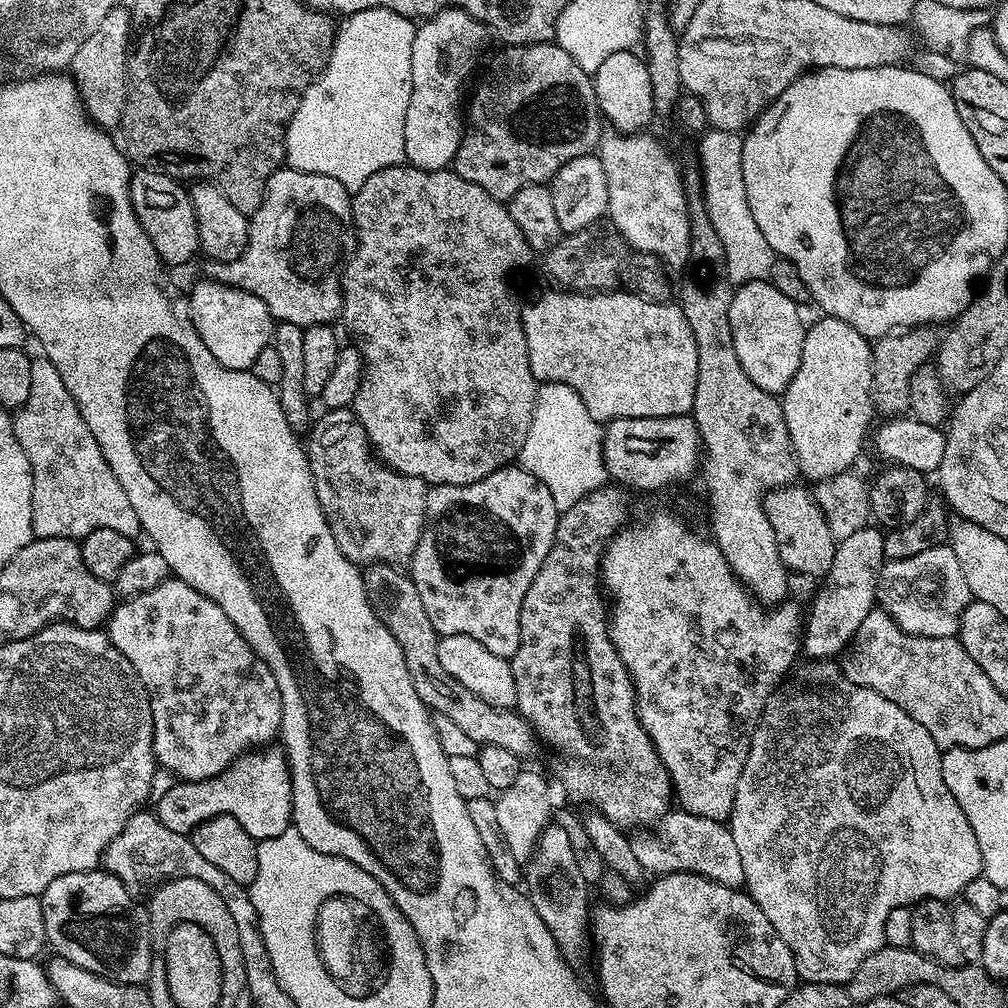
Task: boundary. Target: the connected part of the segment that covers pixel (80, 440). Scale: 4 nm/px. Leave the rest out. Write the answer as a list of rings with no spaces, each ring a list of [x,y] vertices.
[[[47,358],[33,359],[30,366],[30,396],[26,398],[24,405],[15,409],[10,427],[16,436],[16,444],[22,446],[24,458],[30,462],[32,471],[30,518],[33,537],[82,538],[99,528],[118,530],[118,534],[126,534],[133,538],[141,535],[138,514],[134,514],[134,506],[130,506],[130,498],[126,498],[126,490],[122,490],[118,478],[114,478],[114,470],[110,470],[106,458],[102,458],[102,450],[98,450],[98,442],[94,442],[94,434],[90,434],[90,426],[86,426],[86,418],[82,418],[70,390],[66,390],[66,382],[62,382],[62,374],[54,370],[54,362],[50,362]]]

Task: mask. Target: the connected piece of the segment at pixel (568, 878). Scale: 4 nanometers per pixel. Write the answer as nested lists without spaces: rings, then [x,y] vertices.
[[[552,822],[542,830],[536,839],[536,849],[523,869],[522,884],[538,918],[546,922],[558,950],[569,964],[579,966],[584,960],[584,947],[590,944],[590,882],[582,874],[576,851],[570,847],[570,838],[562,826]]]

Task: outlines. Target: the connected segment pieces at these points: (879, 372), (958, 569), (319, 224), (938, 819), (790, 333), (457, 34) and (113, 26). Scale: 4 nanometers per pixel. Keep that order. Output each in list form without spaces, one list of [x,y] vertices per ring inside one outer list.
[[[913,326],[881,336],[872,344],[872,406],[884,418],[900,418],[909,411],[910,378],[935,357],[938,336],[928,326]]]
[[[948,544],[914,554],[914,558],[887,561],[880,571],[879,607],[912,636],[956,636],[960,631],[960,615],[972,601],[972,591],[966,586],[962,566],[958,566],[958,554]]]
[[[282,166],[268,179],[264,200],[248,222],[248,245],[234,262],[205,263],[203,275],[217,284],[241,288],[266,302],[273,321],[294,322],[306,329],[311,324],[332,324],[341,319],[344,296],[340,290],[342,265],[356,249],[356,227],[352,218],[352,196],[334,178],[299,172]]]
[[[835,659],[804,663],[808,664],[801,663],[781,683],[766,702],[764,712],[756,723],[750,754],[746,758],[742,778],[738,778],[730,827],[738,854],[742,858],[744,888],[760,907],[762,914],[770,918],[770,926],[778,930],[782,942],[790,946],[797,977],[810,984],[847,984],[858,966],[870,958],[870,954],[885,947],[884,927],[890,910],[915,906],[921,900],[948,902],[959,897],[965,886],[982,874],[982,854],[978,850],[978,838],[974,838],[974,830],[970,830],[970,822],[966,822],[966,814],[962,814],[962,806],[958,806],[954,794],[950,794],[942,778],[942,749],[934,742],[934,738],[930,738],[930,734],[926,734],[926,726],[918,726],[918,722],[914,722],[906,710],[890,702],[890,698],[882,698],[882,694],[874,689],[850,682],[844,677]]]
[[[767,279],[745,280],[733,291],[730,326],[734,334],[734,354],[738,354],[738,362],[742,362],[742,370],[746,370],[754,386],[782,394],[790,386],[794,374],[798,374],[806,331],[805,321],[800,321],[800,312],[797,304]]]
[[[443,8],[435,16],[429,16],[417,27],[412,47],[412,89],[410,106],[406,106],[404,119],[404,158],[413,168],[422,170],[442,170],[448,168],[460,145],[462,131],[462,100],[460,91],[464,88],[464,79],[472,72],[472,59],[480,52],[480,43],[486,37],[486,29],[461,8]]]
[[[123,6],[114,7],[106,18],[102,18],[102,22],[98,22],[94,34],[90,34],[90,38],[78,46],[78,54],[74,54],[72,59],[70,75],[75,91],[80,93],[81,105],[97,129],[119,129],[128,97],[128,57],[133,36],[131,11]]]

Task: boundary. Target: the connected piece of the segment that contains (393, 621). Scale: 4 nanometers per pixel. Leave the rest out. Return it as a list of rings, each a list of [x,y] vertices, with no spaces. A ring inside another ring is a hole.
[[[378,564],[369,567],[363,573],[364,589],[372,609],[390,634],[402,646],[402,654],[406,658],[406,670],[410,670],[410,678],[414,682],[414,690],[418,698],[435,714],[446,714],[467,737],[478,745],[502,746],[510,750],[510,754],[527,758],[536,752],[538,737],[532,724],[512,708],[495,708],[486,703],[478,694],[466,690],[458,678],[454,678],[438,662],[438,646],[440,637],[434,626],[430,626],[430,617],[422,606],[422,597],[418,595],[418,586],[414,586],[411,575],[407,571],[390,564]]]

